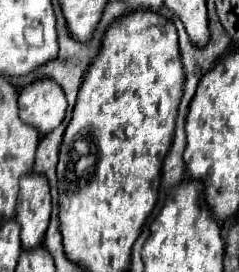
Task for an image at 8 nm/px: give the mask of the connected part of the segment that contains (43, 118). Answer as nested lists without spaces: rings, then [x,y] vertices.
[[[38,78],[18,96],[20,120],[34,126],[40,134],[54,130],[66,114],[66,98],[62,88],[50,78]]]

